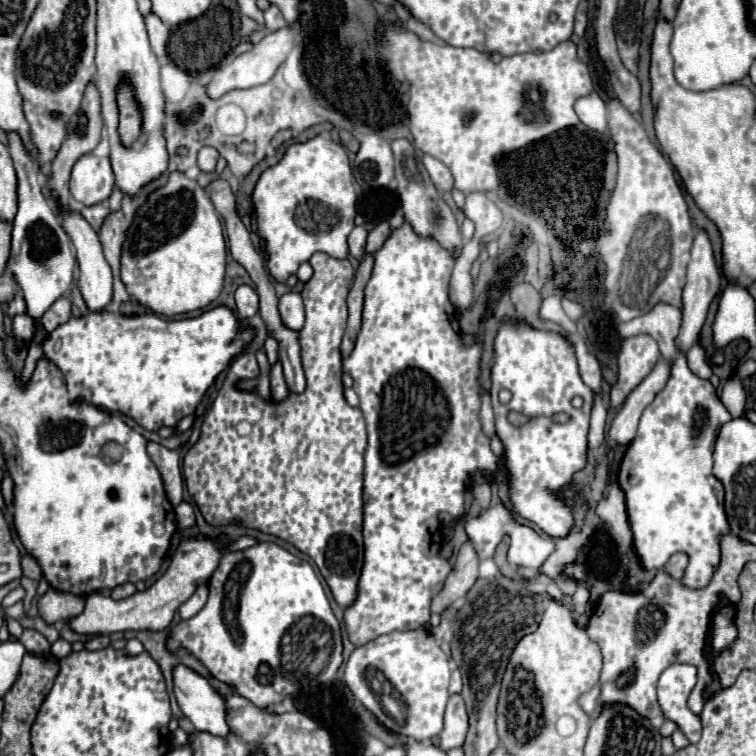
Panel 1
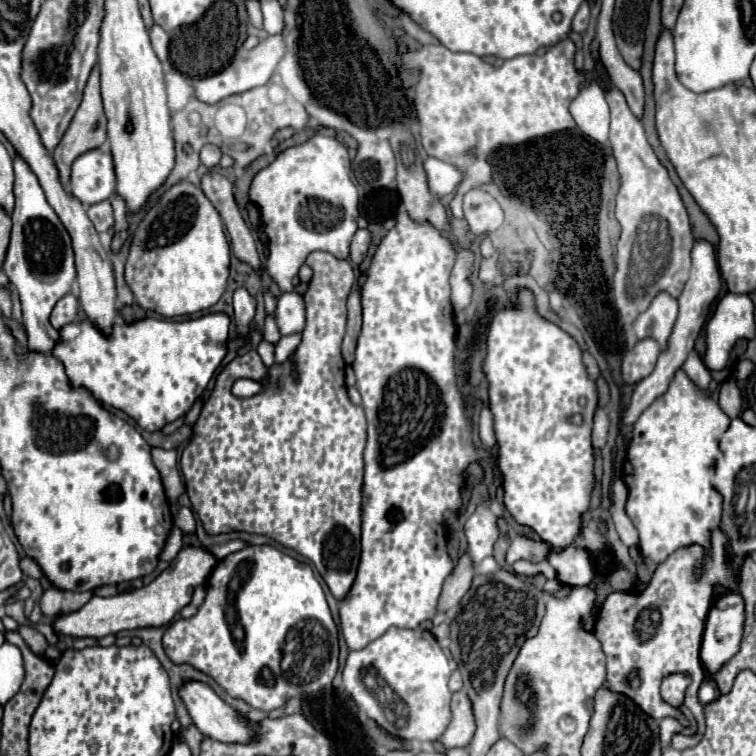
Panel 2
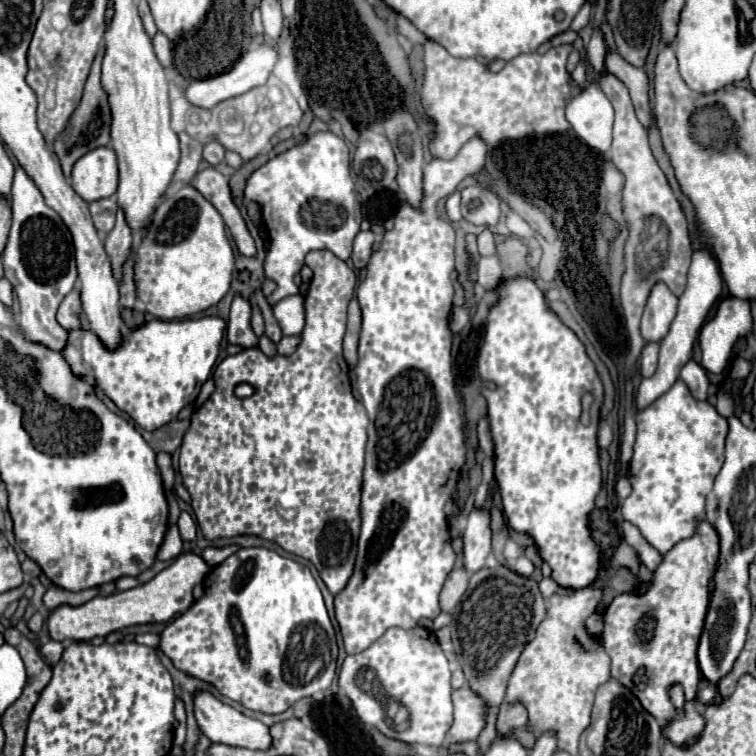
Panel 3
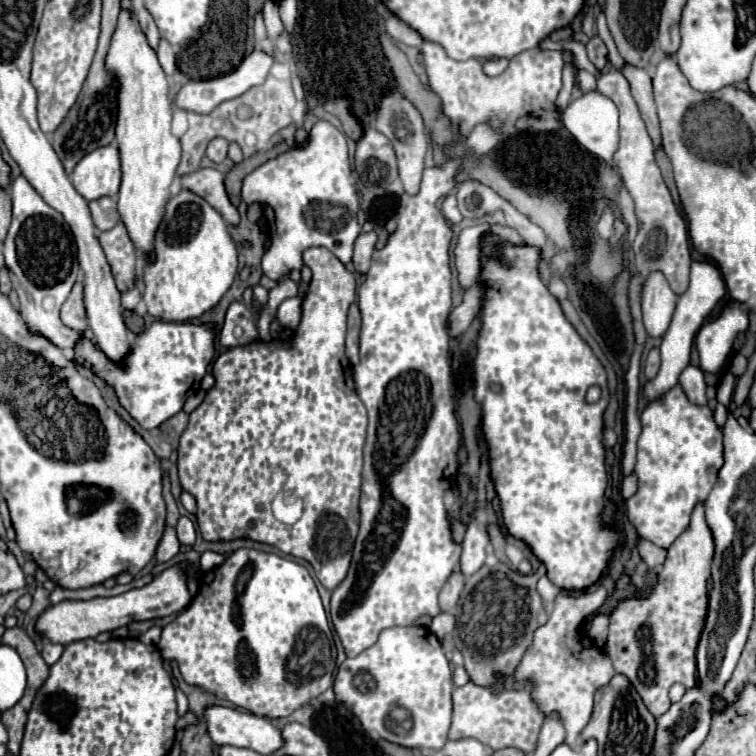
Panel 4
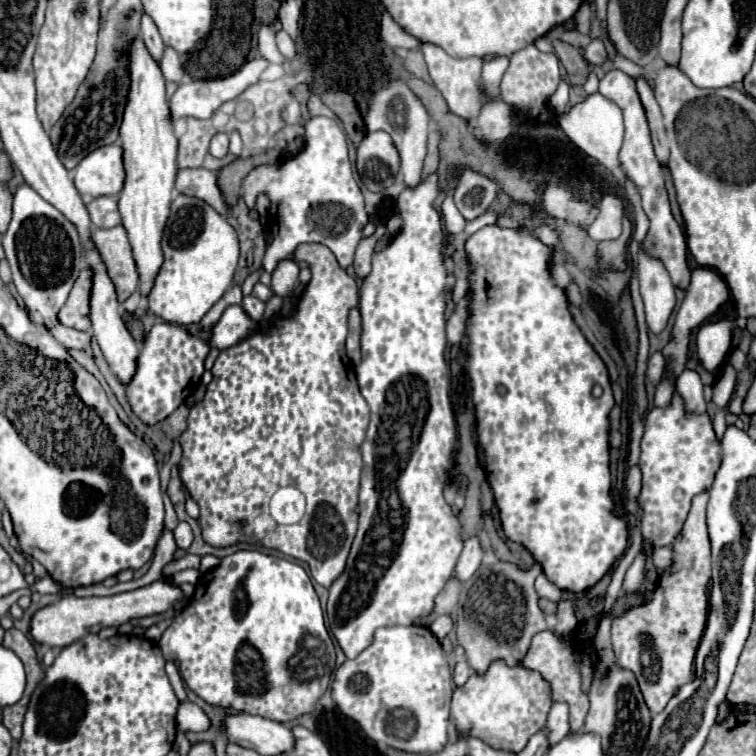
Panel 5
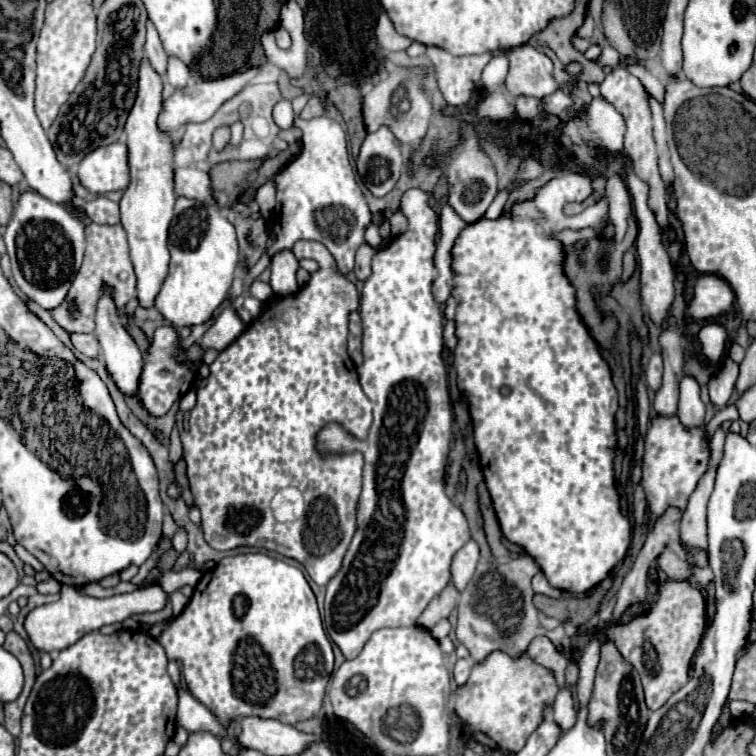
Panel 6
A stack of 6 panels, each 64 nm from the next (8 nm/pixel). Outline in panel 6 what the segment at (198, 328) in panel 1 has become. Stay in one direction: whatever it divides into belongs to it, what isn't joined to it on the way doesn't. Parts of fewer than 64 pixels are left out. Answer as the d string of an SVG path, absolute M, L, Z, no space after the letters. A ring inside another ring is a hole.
M160 326L160 328L156 328L154 338L150 342L150 348L144 352L144 356L146 356L146 364L140 374L136 396L142 402L142 406L148 410L148 414L164 416L186 394L186 376L198 374L198 370L202 366L200 360L204 356L204 348L200 344L192 344L190 348L182 350L180 342L178 342L176 328ZM180 354L186 354L184 362L178 362Z

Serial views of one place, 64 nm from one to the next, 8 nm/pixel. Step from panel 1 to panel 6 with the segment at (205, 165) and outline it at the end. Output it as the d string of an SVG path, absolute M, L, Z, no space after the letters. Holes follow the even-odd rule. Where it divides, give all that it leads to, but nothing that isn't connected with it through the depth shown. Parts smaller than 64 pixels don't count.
M224 126L224 128L218 128L218 130L214 132L214 140L212 140L212 144L214 144L214 150L216 150L216 152L224 150L224 148L228 146L228 142L230 142L230 128L228 128L228 126Z

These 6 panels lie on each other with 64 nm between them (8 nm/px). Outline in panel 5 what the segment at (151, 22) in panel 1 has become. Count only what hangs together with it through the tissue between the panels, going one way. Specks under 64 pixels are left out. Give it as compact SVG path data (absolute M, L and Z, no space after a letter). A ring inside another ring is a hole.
M166 46L164 48L164 54L160 58L160 68L162 68L162 74L166 80L172 80L172 82L180 82L182 76L184 76L184 68L182 68L182 62L180 62L180 54Z

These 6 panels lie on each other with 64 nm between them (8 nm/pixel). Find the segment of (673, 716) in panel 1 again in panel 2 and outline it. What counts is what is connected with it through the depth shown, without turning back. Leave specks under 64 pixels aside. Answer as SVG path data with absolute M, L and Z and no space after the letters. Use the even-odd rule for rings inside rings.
M674 672L674 674L668 674L664 680L662 680L662 686L660 686L660 694L662 694L662 700L666 704L670 704L672 708L680 708L682 702L684 702L684 694L686 694L686 688L690 686L690 676L684 674L684 672Z

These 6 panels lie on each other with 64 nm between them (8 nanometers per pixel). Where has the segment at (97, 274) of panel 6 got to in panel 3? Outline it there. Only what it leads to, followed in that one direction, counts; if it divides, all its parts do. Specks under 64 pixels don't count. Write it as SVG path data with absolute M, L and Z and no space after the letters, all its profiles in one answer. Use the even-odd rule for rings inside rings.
M122 210L116 212L116 226L110 230L104 246L106 246L106 252L108 252L110 260L112 260L114 276L120 278L120 274L122 274L122 262L128 258L130 246L132 246L132 230L130 230L130 226L128 226ZM74 288L60 304L58 308L58 314L56 314L56 320L62 328L70 330L70 328L80 328L80 292L78 288Z

